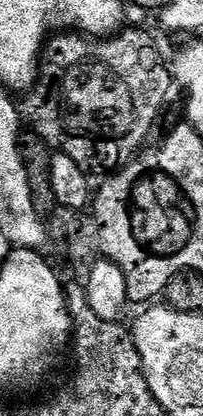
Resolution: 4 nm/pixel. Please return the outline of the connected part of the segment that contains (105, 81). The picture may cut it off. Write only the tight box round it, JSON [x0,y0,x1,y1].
[21,28,173,174]

